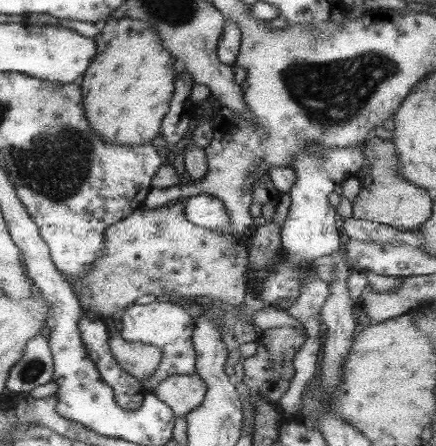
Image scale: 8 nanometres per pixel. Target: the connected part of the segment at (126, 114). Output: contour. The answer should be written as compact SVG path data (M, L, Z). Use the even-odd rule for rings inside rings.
M124 16L120 19L107 19L103 23L99 33L92 38L97 54L78 81L85 118L91 130L99 134L103 142L109 142L113 146L139 146L159 136L161 121L165 118L165 113L169 109L169 99L173 95L178 65L162 48L157 32L148 26L147 22L131 20Z

